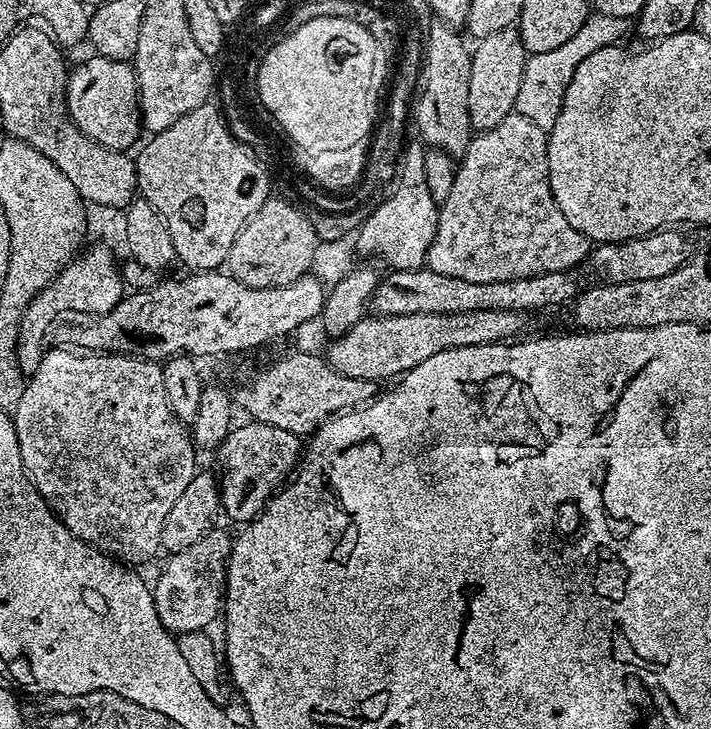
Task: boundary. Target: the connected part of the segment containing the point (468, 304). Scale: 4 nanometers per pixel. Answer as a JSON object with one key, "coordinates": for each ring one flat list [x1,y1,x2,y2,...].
{"coordinates":[[427,266,415,269,410,272,398,272,395,270,387,273,388,278,384,278,380,283,377,284,373,291,370,308,372,308,377,317,379,316,402,316,406,314,462,314,466,311,476,310,510,310,511,312,527,312,529,314,535,313,535,308,556,308,559,304,567,305,569,302,575,301,578,295,578,289,576,289,576,280,572,277,572,274,568,272,551,272,550,274,542,274,541,276,531,276,530,278,516,278,514,280,507,280,506,282,466,282,460,278,450,278,449,276,443,276,437,272,432,272]]}

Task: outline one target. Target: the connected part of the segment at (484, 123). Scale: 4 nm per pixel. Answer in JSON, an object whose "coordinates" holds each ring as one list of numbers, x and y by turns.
{"coordinates":[[514,28,488,35,475,46,477,48,472,52,467,110,470,112,473,131,483,132,490,131,502,122,504,117,515,111,528,53,521,41,519,31]]}

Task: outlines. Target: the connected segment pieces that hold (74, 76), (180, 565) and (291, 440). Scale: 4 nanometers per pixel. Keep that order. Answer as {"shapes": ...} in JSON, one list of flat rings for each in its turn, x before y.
{"shapes":[[[95,54,89,56,89,60,82,61,68,73,68,83,64,89,68,118,78,131,102,146,117,150,131,149,136,135,142,132,135,67,122,60]],[[216,526,211,532,198,538,194,546,186,546,186,550,173,552,167,557,164,569,151,589,158,618,169,634,203,632,208,628,207,624,212,624,215,620,217,623,226,595,232,541,231,535,227,536,220,526]],[[249,419,247,423,237,423,218,452,225,464,224,480,222,476,220,484,220,502,226,516,228,512,230,519,239,522,255,520,269,500,297,471,302,460,301,437,290,434,290,430,278,430,273,424,263,424,254,419]]]}

